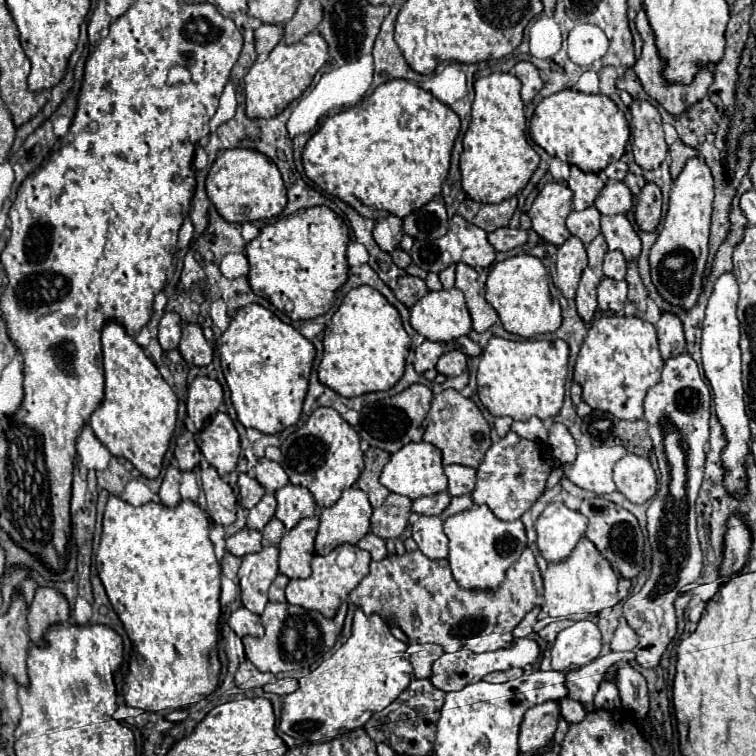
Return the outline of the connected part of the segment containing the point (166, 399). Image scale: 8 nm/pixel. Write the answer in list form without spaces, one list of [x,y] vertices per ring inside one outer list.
[[[108,323],[104,327],[102,351],[106,395],[102,405],[92,413],[90,427],[114,457],[130,461],[144,477],[156,479],[174,435],[178,399],[158,373],[156,365],[146,357],[144,349],[138,347],[130,335],[126,335],[122,325]]]

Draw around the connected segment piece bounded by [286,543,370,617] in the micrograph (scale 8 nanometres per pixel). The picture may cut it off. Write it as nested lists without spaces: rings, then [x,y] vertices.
[[[340,545],[328,555],[314,555],[312,575],[308,579],[292,579],[286,585],[286,599],[292,605],[304,607],[308,611],[320,611],[324,617],[334,617],[336,609],[350,595],[350,591],[368,575],[370,555],[356,545]]]

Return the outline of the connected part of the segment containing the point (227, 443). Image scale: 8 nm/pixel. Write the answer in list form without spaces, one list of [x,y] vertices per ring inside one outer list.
[[[216,413],[210,423],[200,431],[200,451],[206,457],[206,461],[210,465],[216,467],[218,475],[228,475],[236,469],[238,465],[238,457],[240,457],[240,441],[238,441],[238,431],[232,423],[232,419],[226,413]]]

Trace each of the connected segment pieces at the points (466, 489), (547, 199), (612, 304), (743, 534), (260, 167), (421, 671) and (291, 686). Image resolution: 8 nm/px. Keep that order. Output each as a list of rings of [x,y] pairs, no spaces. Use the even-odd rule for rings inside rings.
[[[446,465],[444,467],[448,477],[448,493],[450,495],[468,495],[476,485],[476,471],[464,465]]]
[[[548,183],[532,203],[528,217],[532,219],[532,229],[544,241],[560,247],[570,237],[566,227],[566,217],[570,211],[570,187],[562,183]]]
[[[604,277],[598,285],[598,307],[602,311],[618,313],[624,307],[626,293],[628,293],[628,283],[626,281],[616,281],[616,279]]]
[[[730,517],[728,521],[728,531],[726,531],[726,547],[724,547],[724,561],[720,565],[720,575],[734,575],[738,573],[748,557],[750,551],[750,531],[746,525]]]
[[[228,149],[220,153],[208,171],[206,193],[218,213],[230,223],[246,223],[276,217],[286,207],[286,189],[278,167],[262,153],[250,149]]]
[[[424,643],[424,645],[408,645],[410,653],[410,663],[414,667],[416,677],[430,677],[430,667],[432,663],[444,653],[440,645],[434,643]]]
[[[278,679],[276,683],[262,687],[266,693],[276,693],[276,695],[290,695],[292,691],[296,691],[298,681],[296,679]]]

